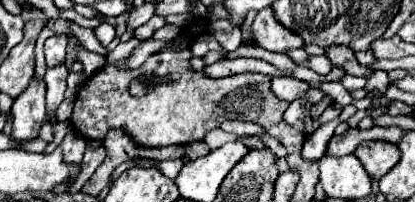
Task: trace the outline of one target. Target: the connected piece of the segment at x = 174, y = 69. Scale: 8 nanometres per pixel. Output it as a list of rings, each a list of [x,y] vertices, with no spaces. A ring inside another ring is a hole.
[[[189,39],[189,43],[177,41],[153,53],[141,65],[141,69],[135,71],[115,69],[111,65],[99,69],[77,93],[71,115],[73,125],[77,125],[77,129],[95,127],[91,139],[103,139],[109,129],[121,127],[143,147],[167,147],[201,141],[207,131],[217,129],[225,119],[239,119],[261,125],[269,135],[277,137],[289,153],[301,151],[305,133],[283,121],[283,113],[287,111],[289,103],[281,101],[271,91],[271,77],[259,73],[241,73],[223,79],[211,79],[203,71],[193,71],[189,63],[193,57],[191,41],[193,39]],[[143,73],[153,73],[151,95],[141,99],[131,97],[127,87],[135,77]],[[225,99],[227,107],[223,107]]]

